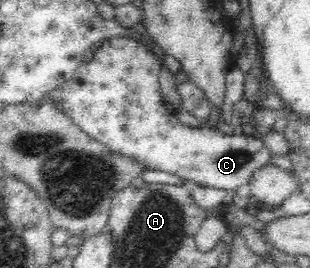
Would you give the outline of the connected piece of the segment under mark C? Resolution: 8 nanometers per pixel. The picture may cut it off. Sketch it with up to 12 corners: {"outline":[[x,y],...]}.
{"outline":[[117,36],[63,83],[63,113],[143,167],[242,199],[260,138],[190,128],[161,62]]}

